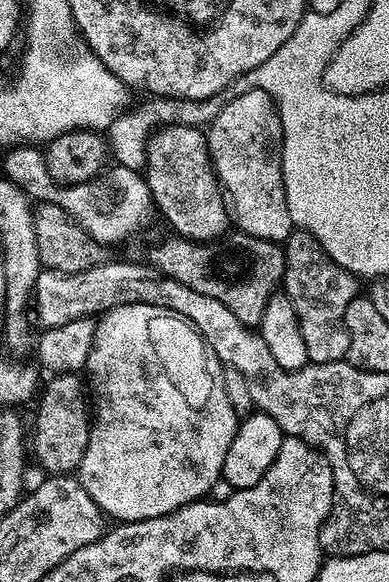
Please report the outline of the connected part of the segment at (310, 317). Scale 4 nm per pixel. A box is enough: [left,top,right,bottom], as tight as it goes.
[282,230,361,364]

